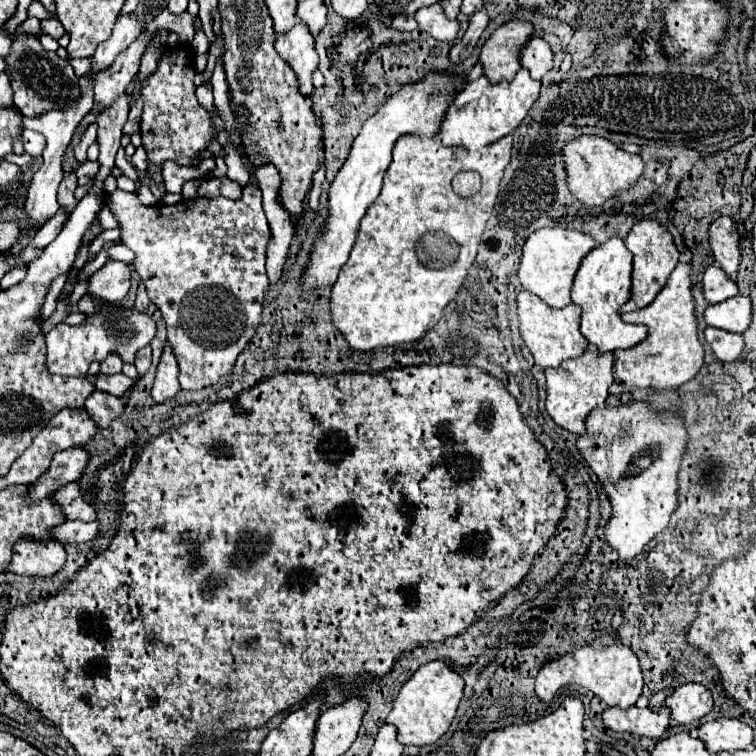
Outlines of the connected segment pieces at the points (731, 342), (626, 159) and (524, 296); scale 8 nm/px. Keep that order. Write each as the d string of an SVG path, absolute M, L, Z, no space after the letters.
M707 327L703 331L703 335L705 335L705 341L711 347L717 361L731 363L741 355L741 349L743 349L743 337L741 335L729 333L723 329L715 329L715 327Z
M579 135L565 141L559 155L567 175L567 189L583 205L603 205L603 201L607 201L613 193L631 187L643 173L643 161L639 155L627 153L599 135Z
M521 291L517 295L517 317L519 317L519 335L523 343L535 357L535 363L541 367L557 367L561 361L569 357L579 357L587 347L585 337L579 331L579 315L581 309L575 303L565 305L563 309L547 307L539 297L533 297L529 291Z

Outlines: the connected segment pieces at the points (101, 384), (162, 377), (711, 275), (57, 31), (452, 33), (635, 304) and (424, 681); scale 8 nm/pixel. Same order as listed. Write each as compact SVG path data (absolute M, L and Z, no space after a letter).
M117 373L117 375L95 375L95 381L93 381L95 389L97 391L107 391L111 395L123 395L129 387L131 387L131 379L123 373Z
M165 343L165 349L163 349L163 355L161 355L161 361L157 365L157 377L155 377L155 385L153 385L153 399L157 403L161 401L167 401L171 397L177 395L177 391L181 389L179 387L179 365L177 365L177 359L175 359L175 353L171 349L169 343Z
M713 263L705 269L705 273L703 273L703 295L709 303L725 301L737 293L739 291L737 291L735 281L729 279L717 263Z
M43 19L41 21L41 33L51 35L53 39L59 39L65 33L65 29L63 29L59 19Z
M441 5L421 7L415 13L415 21L417 21L421 31L425 31L433 39L445 41L445 43L451 43L457 37L457 31L459 31L459 21L447 19L443 9L441 9Z
M645 219L645 221L635 223L631 227L629 235L625 237L625 245L633 253L633 275L631 275L631 297L629 297L627 303L623 303L619 307L619 313L627 313L627 311L647 307L657 297L657 293L663 289L663 285L667 283L671 271L679 263L679 251L673 243L671 233L663 231L657 221Z
M431 661L421 665L411 679L401 687L387 723L397 727L397 741L403 745L431 745L451 725L457 705L463 697L463 679L449 669L443 661Z

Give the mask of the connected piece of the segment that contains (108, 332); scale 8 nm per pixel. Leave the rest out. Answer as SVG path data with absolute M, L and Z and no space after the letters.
M103 305L103 313L89 317L85 325L71 327L65 323L59 323L55 329L51 329L47 339L47 369L49 373L61 375L61 377L85 377L89 363L103 361L109 353L119 353L125 363L133 363L135 353L149 345L151 331L155 331L153 321L145 317L143 313L127 307L113 307Z

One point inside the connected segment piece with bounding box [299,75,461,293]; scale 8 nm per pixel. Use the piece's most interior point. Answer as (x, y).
(417, 109)

